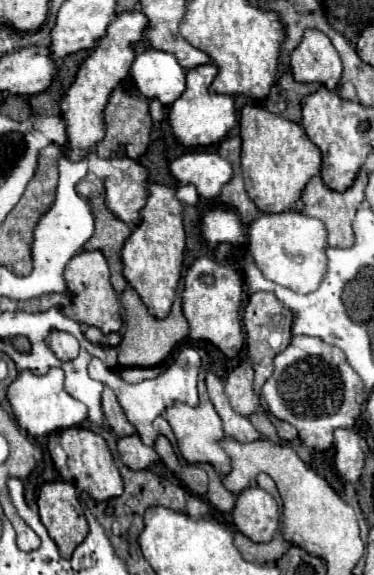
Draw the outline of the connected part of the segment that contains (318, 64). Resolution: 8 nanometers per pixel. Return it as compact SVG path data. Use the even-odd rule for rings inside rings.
M306 29L298 47L290 53L292 77L298 83L320 83L334 89L342 75L342 63L330 39L316 29Z

